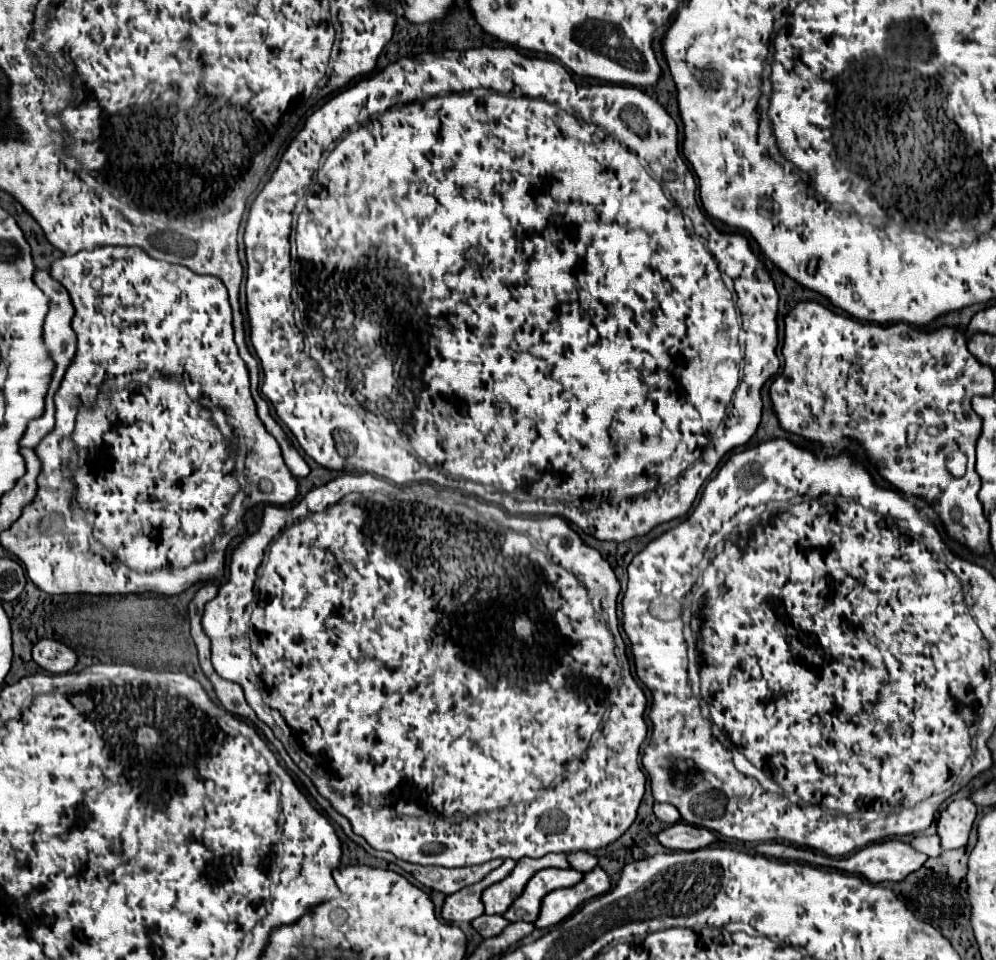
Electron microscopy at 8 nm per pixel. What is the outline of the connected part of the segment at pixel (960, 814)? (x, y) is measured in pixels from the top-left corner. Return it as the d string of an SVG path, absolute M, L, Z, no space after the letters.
M969 798L951 802L937 818L937 834L941 838L941 848L963 848L967 844L975 816L977 806Z

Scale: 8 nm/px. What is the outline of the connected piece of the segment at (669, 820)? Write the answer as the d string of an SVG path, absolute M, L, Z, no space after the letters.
M655 804L653 806L653 812L665 824L675 824L675 822L681 820L681 816L677 814L677 808L671 806L671 804Z

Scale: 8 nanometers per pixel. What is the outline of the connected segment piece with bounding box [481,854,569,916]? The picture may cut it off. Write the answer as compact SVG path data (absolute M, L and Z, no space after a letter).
M547 854L543 858L521 858L507 878L489 886L483 892L481 900L485 904L485 914L489 914L489 916L491 914L503 914L513 904L513 900L521 896L529 878L535 872L539 872L543 868L549 868L549 866L569 868L567 856L565 854Z

